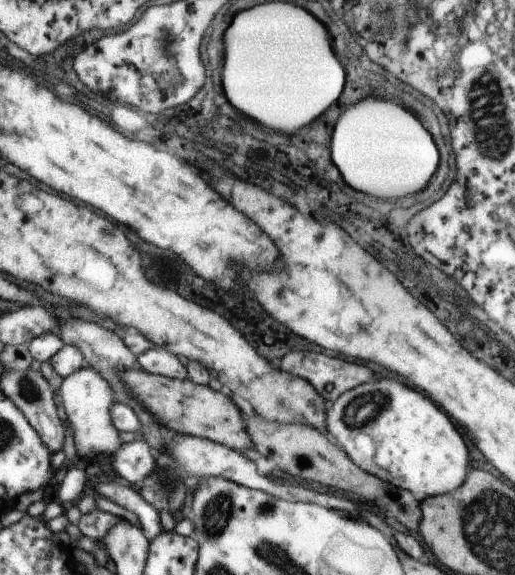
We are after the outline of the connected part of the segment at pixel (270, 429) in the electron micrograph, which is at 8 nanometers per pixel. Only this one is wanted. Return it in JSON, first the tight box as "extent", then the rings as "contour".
{"extent":[243,414,422,531],"contour":[[[258,414],[254,417],[243,415],[246,417],[246,429],[249,430],[250,437],[254,441],[252,447],[266,459],[272,459],[277,468],[303,481],[314,481],[314,483],[340,489],[340,491],[353,491],[357,495],[357,500],[370,501],[384,508],[384,511],[394,515],[408,529],[416,531],[420,527],[422,511],[419,501],[414,498],[412,492],[398,489],[398,486],[390,485],[382,481],[382,478],[362,471],[358,465],[354,465],[354,461],[350,461],[345,450],[332,441],[327,433],[314,429],[310,425],[304,425],[304,423],[282,425],[282,423],[268,421]]]}

